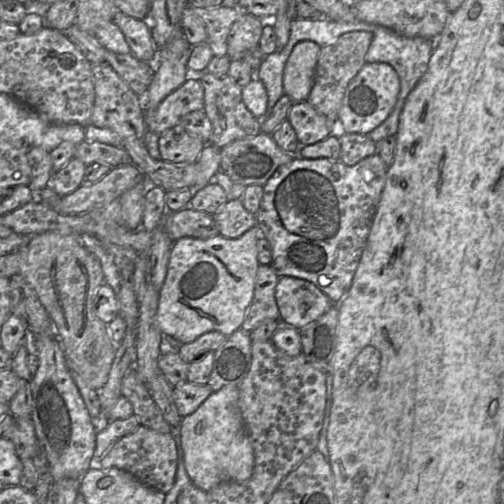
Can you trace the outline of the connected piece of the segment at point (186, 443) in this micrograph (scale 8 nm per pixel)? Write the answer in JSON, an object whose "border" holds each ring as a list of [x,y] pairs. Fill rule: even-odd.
{"border":[[[224,386],[213,391],[192,414],[181,419],[179,431],[185,469],[191,482],[205,492],[223,481],[246,480],[253,472],[254,451],[241,417],[238,398],[238,386]]]}

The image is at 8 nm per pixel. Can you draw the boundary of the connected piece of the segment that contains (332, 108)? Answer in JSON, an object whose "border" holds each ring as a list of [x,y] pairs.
{"border":[[[349,31],[339,36],[335,43],[322,47],[319,52],[314,83],[306,100],[316,111],[334,123],[339,120],[347,86],[366,64],[365,57],[372,38],[370,31]]]}

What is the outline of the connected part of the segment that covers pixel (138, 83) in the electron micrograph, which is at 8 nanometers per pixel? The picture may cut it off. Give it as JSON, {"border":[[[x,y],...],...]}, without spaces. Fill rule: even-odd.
{"border":[[[106,50],[105,61],[137,96],[143,95],[153,80],[154,71],[151,66],[136,59],[131,52],[117,54]]]}

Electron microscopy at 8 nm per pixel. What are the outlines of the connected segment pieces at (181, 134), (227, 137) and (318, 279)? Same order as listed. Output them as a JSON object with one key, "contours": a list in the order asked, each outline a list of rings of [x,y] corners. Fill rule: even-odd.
{"contours":[[[[181,125],[169,128],[159,138],[160,159],[169,163],[195,163],[207,143],[188,133]]],[[[205,71],[198,75],[204,90],[204,112],[211,126],[210,144],[222,148],[232,141],[252,137],[261,131],[262,118],[256,118],[246,107],[242,98],[244,87],[238,86],[229,75],[216,77]]],[[[378,154],[354,165],[328,158],[305,159],[298,155],[277,168],[263,186],[263,196],[256,221],[261,234],[271,245],[269,266],[280,279],[295,277],[319,288],[332,303],[339,303],[348,293],[359,264],[371,223],[386,181],[388,166]]]]}

